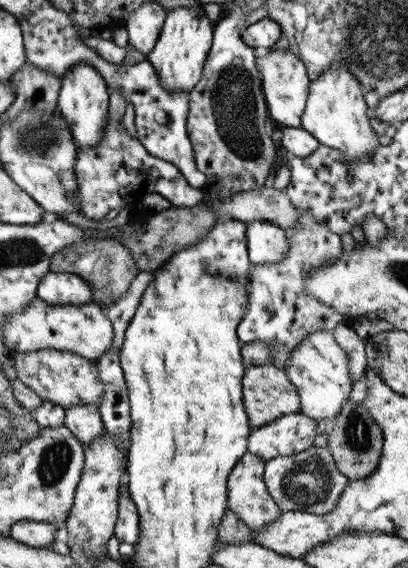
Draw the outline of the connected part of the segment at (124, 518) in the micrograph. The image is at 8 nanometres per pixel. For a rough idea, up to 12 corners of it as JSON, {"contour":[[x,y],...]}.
{"contour":[[128,473],[122,479],[116,538],[136,546],[141,539],[141,515],[125,497]]}

